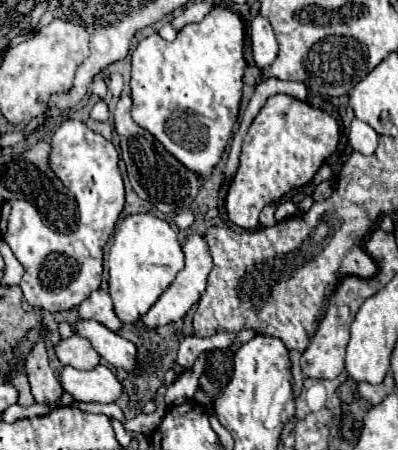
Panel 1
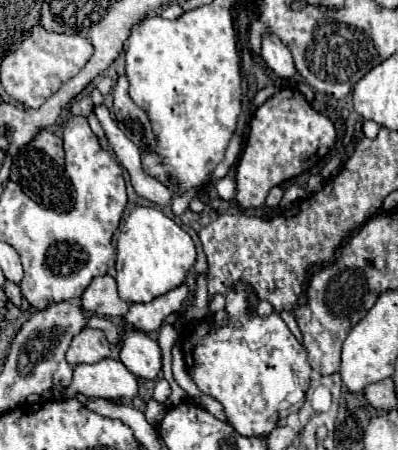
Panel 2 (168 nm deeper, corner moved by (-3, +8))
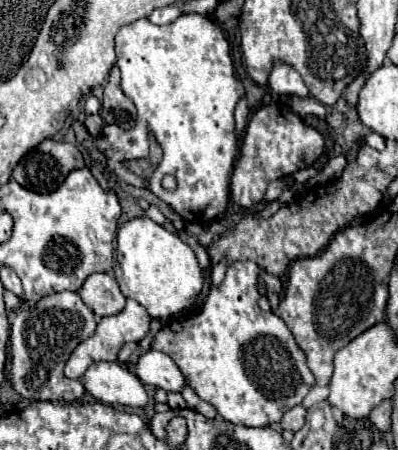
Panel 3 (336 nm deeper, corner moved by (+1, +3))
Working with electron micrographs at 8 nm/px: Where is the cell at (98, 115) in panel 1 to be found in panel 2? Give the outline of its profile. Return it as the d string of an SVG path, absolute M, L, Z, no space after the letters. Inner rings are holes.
M105 104L95 106L95 114L97 114L97 118L99 118L99 122L101 122L103 130L105 130L105 136L107 136L107 140L109 140L109 144L111 144L113 150L115 150L117 160L119 160L125 168L129 168L131 182L133 182L135 190L137 190L141 196L147 196L147 200L151 200L153 204L159 204L159 206L161 206L161 204L167 204L165 188L161 186L159 180L155 180L155 178L151 178L151 176L147 176L147 174L143 172L143 168L141 168L141 154L139 154L137 146L117 128L117 124L113 122L113 118L111 118L107 106L105 106ZM147 184L149 184L149 192L145 190ZM155 184L159 184L159 186L155 186ZM141 186L143 186L143 188L141 188ZM153 188L157 190L157 198L153 198Z

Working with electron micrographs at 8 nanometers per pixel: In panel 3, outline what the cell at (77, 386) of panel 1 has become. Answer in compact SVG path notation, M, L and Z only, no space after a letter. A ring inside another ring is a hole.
M117 361L93 365L83 375L81 383L101 403L129 407L147 405L147 393L141 379L131 369L123 369Z

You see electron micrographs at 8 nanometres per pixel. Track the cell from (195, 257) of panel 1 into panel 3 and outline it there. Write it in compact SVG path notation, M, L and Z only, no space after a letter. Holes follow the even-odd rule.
M127 299L127 305L123 311L119 311L117 315L111 317L103 317L97 325L97 331L93 337L81 341L77 345L77 349L71 353L69 361L65 363L65 377L69 379L81 379L85 375L85 371L99 363L99 361L117 361L117 353L123 347L123 343L127 341L141 341L145 335L149 333L149 317L147 311L135 301L135 299Z

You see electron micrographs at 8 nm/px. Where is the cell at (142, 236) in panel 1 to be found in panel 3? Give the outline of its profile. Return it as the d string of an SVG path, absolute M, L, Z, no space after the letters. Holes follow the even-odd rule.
M149 217L131 219L119 229L115 279L121 293L139 301L155 319L169 319L193 305L203 289L203 269L199 267L195 251Z

